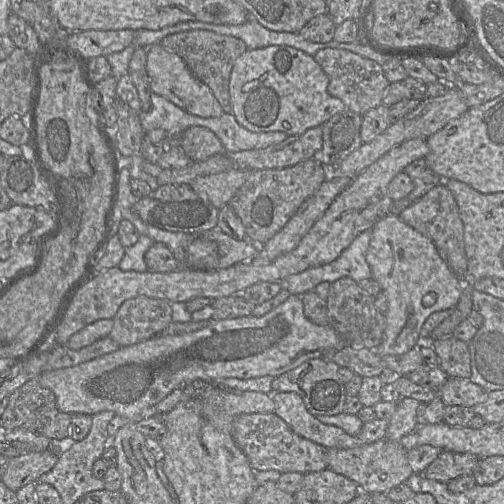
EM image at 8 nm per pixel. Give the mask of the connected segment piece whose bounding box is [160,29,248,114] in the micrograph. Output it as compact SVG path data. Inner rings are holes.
M186 30L170 34L162 39L160 44L179 55L190 71L212 91L223 111L233 114L233 106L229 92L229 81L236 59L248 48L244 41L230 35L221 35L209 30Z

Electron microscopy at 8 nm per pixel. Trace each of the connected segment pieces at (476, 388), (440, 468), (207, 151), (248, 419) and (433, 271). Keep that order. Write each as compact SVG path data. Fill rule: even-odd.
M449 377L437 390L437 395L448 406L461 405L474 407L486 400L488 391L470 379Z
M441 451L424 470L423 475L431 480L448 483L462 475L473 475L481 459L471 453Z
M191 126L178 136L178 145L192 160L202 162L216 154L224 154L224 147L214 132L202 126Z
M275 413L240 414L232 421L230 435L254 472L276 470L281 474L299 472L304 475L327 468L328 448L298 435Z
M387 215L380 219L371 233L366 261L371 268L372 277L387 298L388 309L384 314L382 342L370 350L380 357L404 354L420 346L420 330L432 313L454 309L460 300L463 282L451 271L433 242L403 222L399 216ZM429 293L436 294L435 302L430 307L425 307L422 298Z

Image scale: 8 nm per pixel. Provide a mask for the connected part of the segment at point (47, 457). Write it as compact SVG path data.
M51 450L30 451L10 458L2 480L13 491L28 483L38 483L41 475L49 472L57 463L59 455Z

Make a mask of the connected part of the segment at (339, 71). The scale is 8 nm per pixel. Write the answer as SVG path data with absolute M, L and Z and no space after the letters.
M338 48L320 49L314 55L314 59L329 78L329 94L340 99L349 110L363 115L382 104L390 83L384 75L382 66L374 60Z

